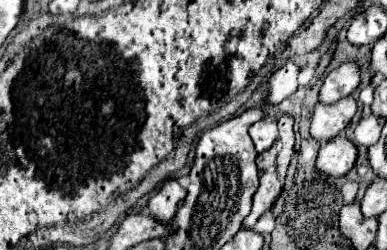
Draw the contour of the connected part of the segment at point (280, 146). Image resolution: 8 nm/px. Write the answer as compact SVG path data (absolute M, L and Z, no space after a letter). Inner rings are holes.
M284 115L278 121L278 131L280 133L278 133L278 139L274 141L274 145L268 151L258 153L258 157L256 157L260 187L254 193L252 211L244 219L244 227L254 227L258 217L266 209L272 207L272 203L276 201L276 197L282 191L286 169L288 169L290 157L294 155L294 131L292 131L292 125L294 125L294 119L290 115Z

